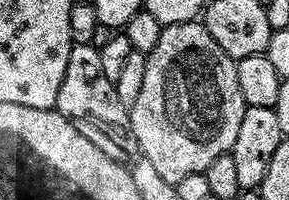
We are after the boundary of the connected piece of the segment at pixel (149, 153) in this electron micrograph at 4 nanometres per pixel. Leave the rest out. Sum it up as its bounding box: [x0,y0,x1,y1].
[128,20,246,183]

